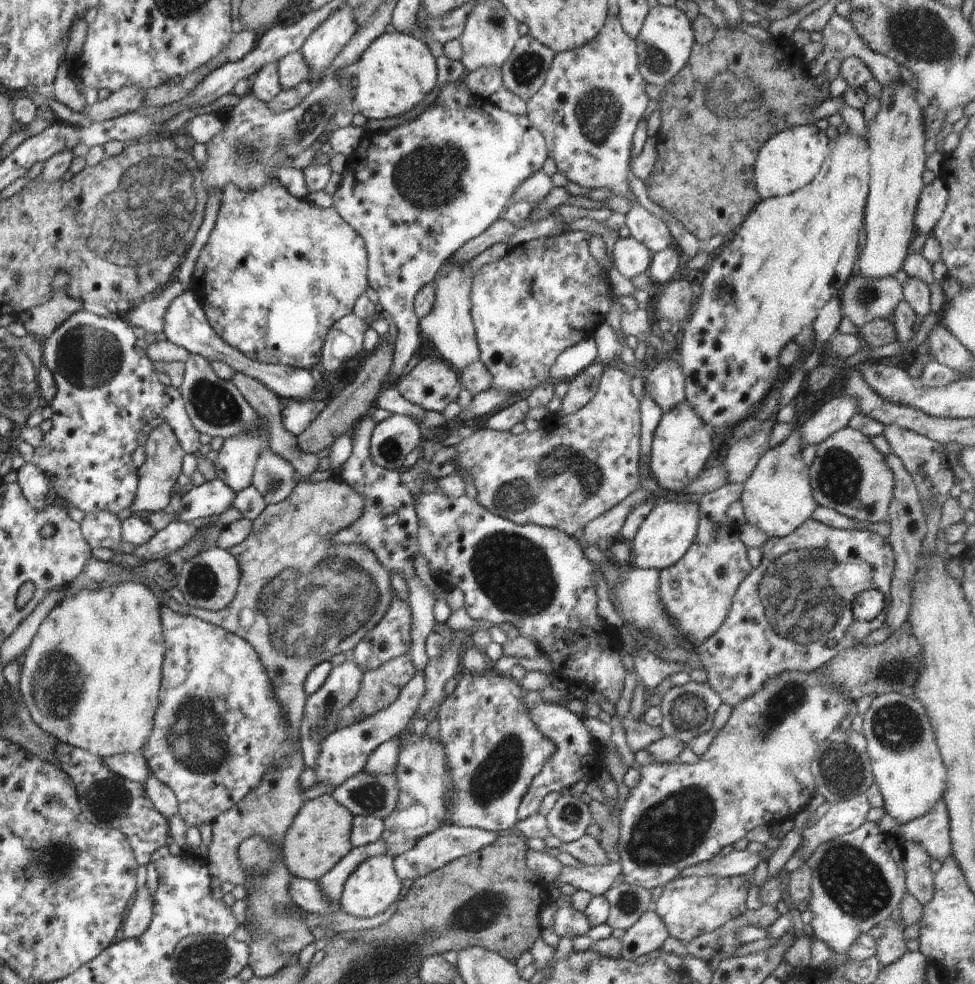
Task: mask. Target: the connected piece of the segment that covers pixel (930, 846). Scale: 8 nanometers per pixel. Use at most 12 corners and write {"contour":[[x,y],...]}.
{"contour":[[943,798],[927,815],[899,827],[943,863],[953,854]]}

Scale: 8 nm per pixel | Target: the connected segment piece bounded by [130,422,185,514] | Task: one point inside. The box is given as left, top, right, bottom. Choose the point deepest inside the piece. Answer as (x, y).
(159, 472)

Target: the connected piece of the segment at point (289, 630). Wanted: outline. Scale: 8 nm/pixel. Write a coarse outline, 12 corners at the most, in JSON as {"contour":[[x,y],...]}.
{"contour":[[338,477],[297,483],[227,551],[234,600],[185,614],[254,648],[299,729],[314,666],[382,620],[390,573],[335,534]]}

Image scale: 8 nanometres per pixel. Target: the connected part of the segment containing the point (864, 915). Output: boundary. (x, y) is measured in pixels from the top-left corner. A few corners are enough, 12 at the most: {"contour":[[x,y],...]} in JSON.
{"contour":[[866,820],[805,860],[813,939],[844,956],[888,922],[903,860]]}

